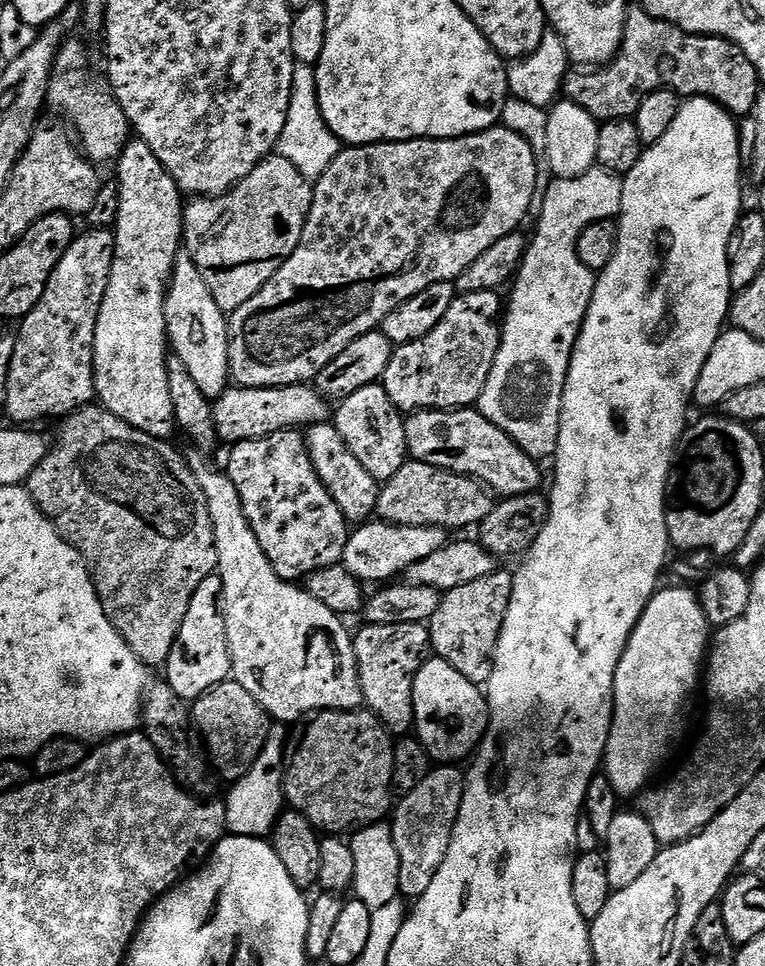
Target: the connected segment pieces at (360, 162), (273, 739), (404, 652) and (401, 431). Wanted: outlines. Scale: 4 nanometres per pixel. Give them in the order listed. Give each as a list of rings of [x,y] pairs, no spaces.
[[[503,126],[449,140],[390,140],[341,147],[338,158],[326,166],[321,176],[315,177],[310,214],[294,254],[286,258],[284,265],[265,282],[258,294],[254,294],[254,298],[250,298],[250,302],[246,302],[246,306],[238,306],[238,310],[231,313],[228,321],[228,370],[231,379],[242,388],[286,387],[287,384],[315,381],[317,374],[330,366],[330,362],[334,362],[334,358],[338,358],[350,342],[362,338],[362,334],[377,331],[390,310],[398,310],[402,302],[414,298],[418,290],[434,286],[434,282],[454,282],[480,255],[486,254],[498,238],[506,238],[506,234],[517,231],[520,223],[529,219],[528,211],[530,202],[534,202],[537,182],[538,166],[530,142],[522,134],[514,134],[514,130]]]
[[[273,723],[268,730],[266,746],[255,759],[247,774],[239,777],[231,788],[224,809],[227,812],[227,831],[235,836],[267,837],[274,829],[286,806],[284,799],[284,769],[288,745],[285,723]]]
[[[365,623],[364,629],[359,633],[355,633],[354,639],[356,642],[356,661],[360,667],[360,685],[362,686],[362,694],[364,695],[364,704],[369,708],[371,715],[377,716],[380,719],[381,724],[387,726],[393,733],[396,734],[408,734],[413,731],[415,718],[414,710],[414,678],[418,674],[418,670],[422,670],[422,666],[430,658],[430,649],[432,647],[432,639],[428,633],[427,627],[424,624],[370,624]]]
[[[383,383],[362,386],[362,390],[354,390],[354,394],[343,397],[339,401],[340,409],[335,409],[334,424],[340,435],[339,443],[349,448],[358,458],[367,473],[379,482],[394,481],[401,475],[403,464],[410,459],[406,442],[405,417],[400,409],[390,402],[390,394],[386,394]]]

